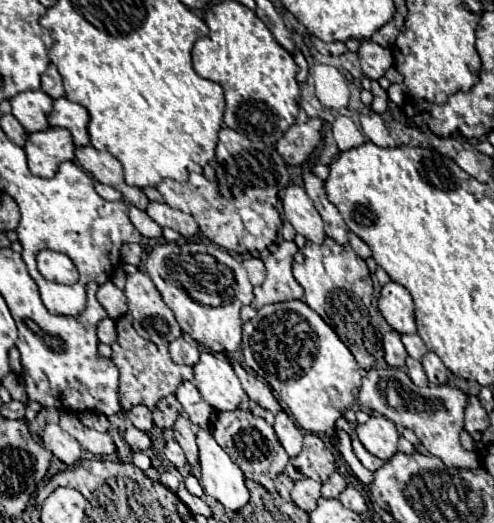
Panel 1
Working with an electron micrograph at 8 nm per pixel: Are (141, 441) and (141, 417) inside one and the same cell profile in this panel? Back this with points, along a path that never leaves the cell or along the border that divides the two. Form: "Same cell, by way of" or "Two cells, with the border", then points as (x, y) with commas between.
Two cells, with the border (128, 423), (134, 424), (134, 427), (137, 427), (138, 429), (140, 429), (140, 431), (147, 432)

